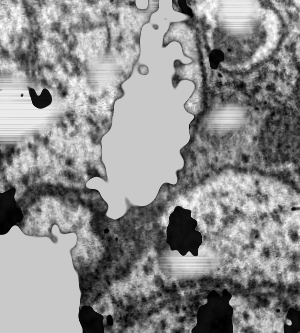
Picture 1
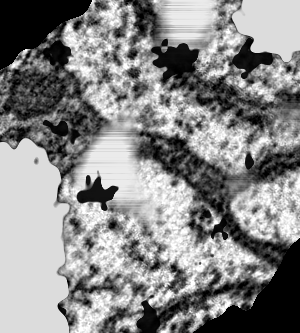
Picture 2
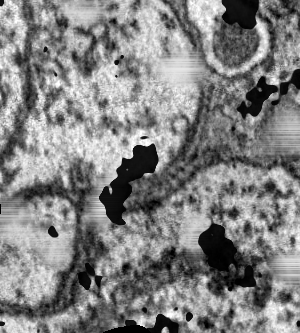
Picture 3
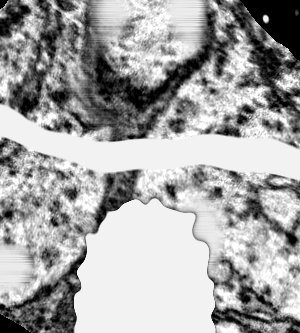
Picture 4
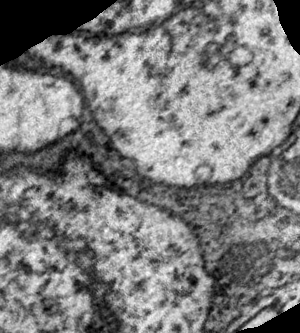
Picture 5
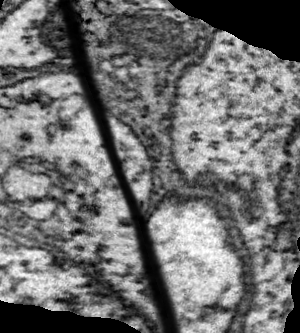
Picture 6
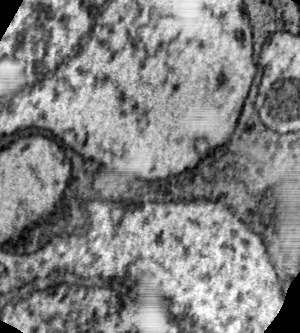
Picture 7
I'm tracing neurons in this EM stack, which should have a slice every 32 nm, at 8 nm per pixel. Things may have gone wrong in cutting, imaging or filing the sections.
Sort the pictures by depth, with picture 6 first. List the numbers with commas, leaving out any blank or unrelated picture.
6, 4, 1, 7, 5, 3, 2

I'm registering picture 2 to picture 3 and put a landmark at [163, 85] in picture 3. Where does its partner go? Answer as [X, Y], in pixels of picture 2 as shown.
[79, 209]

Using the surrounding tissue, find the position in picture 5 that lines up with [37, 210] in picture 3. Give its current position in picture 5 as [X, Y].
[56, 90]

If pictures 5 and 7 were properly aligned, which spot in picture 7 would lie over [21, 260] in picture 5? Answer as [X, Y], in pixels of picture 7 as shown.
[87, 313]

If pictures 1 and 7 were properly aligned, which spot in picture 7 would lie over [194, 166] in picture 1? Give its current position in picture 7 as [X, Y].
[188, 188]

